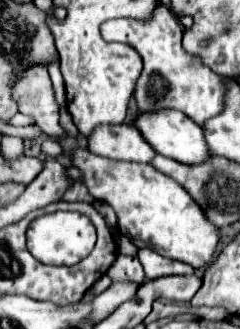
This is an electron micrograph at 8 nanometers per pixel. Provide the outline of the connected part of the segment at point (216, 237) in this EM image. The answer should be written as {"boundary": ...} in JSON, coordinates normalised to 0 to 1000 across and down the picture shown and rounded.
{"boundary":[[[317,456],[300,492],[350,523],[375,590],[475,632],[492,693],[567,742],[633,748],[658,772],[775,796],[800,815],[867,815],[917,736],[917,693],[875,675],[825,614],[733,547],[708,547],[625,498],[475,492],[367,456]]]}

